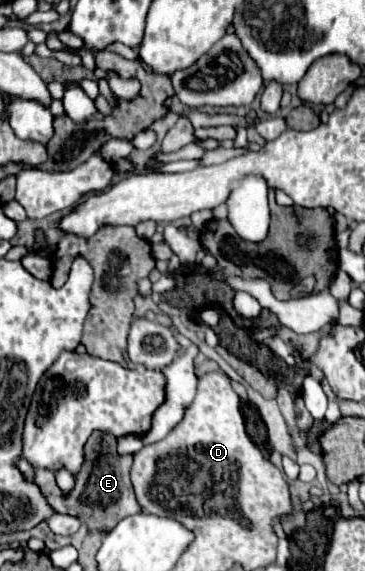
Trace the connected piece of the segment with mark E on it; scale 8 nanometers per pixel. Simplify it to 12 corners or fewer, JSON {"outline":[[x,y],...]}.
{"outline":[[93,434],[69,496],[35,470],[55,512],[107,534],[141,512],[129,480],[133,456],[117,438]]}

